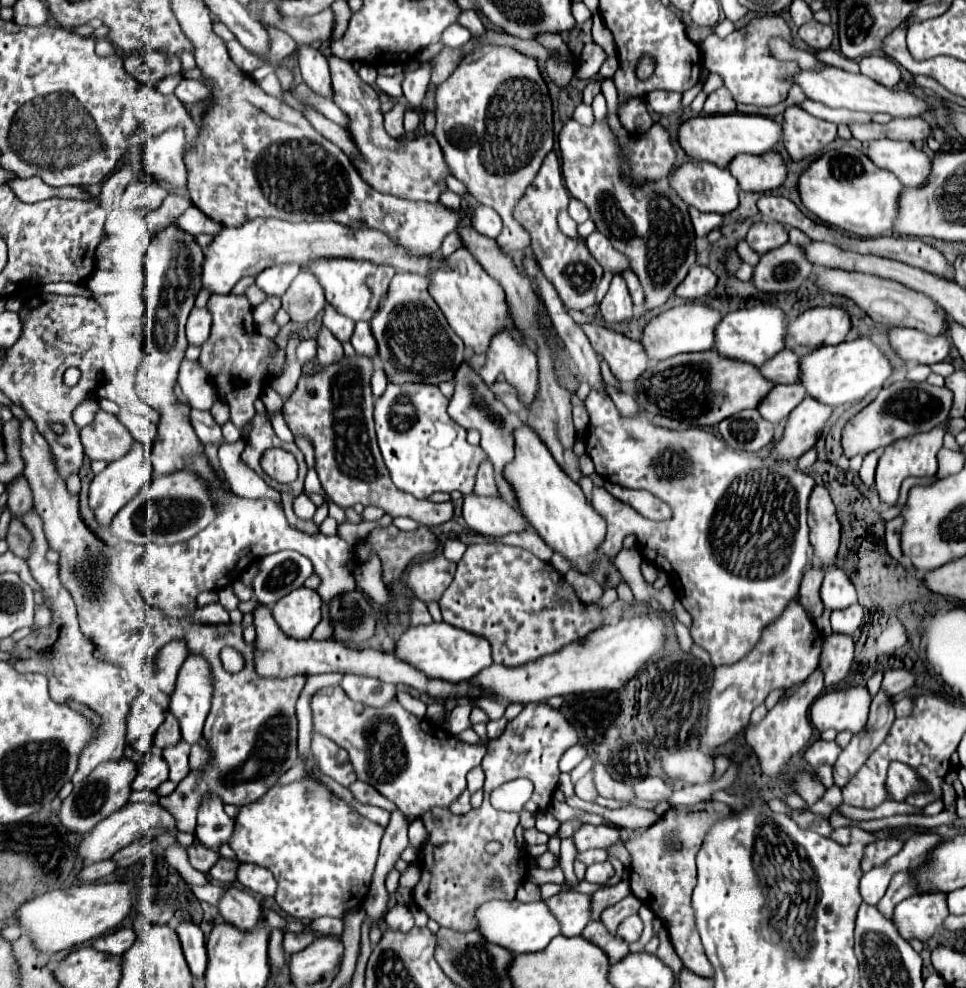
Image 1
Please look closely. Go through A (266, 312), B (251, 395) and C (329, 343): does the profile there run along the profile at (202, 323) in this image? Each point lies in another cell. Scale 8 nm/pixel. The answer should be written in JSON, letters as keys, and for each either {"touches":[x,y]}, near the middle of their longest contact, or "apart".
{"A":"apart","B":{"touches":[210,326]},"C":"apart"}

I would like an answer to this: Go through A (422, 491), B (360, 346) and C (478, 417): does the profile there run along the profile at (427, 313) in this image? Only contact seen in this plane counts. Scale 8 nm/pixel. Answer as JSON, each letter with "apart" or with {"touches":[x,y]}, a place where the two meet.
{"A":{"touches":[412,382]},"B":{"touches":[374,339]},"C":{"touches":[456,370]}}

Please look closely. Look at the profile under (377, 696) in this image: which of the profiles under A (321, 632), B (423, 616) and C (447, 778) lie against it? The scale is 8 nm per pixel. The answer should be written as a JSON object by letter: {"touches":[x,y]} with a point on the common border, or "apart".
{"A":"apart","B":"apart","C":{"touches":[363,703]}}

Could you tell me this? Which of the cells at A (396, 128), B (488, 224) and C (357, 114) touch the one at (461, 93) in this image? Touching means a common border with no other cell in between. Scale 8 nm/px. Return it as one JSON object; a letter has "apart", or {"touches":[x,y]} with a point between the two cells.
{"A":"apart","B":{"touches":[498,215]},"C":{"touches":[442,153]}}

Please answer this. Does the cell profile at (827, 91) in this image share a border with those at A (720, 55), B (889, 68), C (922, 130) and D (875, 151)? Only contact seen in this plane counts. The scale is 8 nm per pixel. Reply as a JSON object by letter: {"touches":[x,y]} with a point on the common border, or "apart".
{"A":{"touches":[794,74]},"B":{"touches":[877,81]},"C":{"touches":[909,117]},"D":"apart"}

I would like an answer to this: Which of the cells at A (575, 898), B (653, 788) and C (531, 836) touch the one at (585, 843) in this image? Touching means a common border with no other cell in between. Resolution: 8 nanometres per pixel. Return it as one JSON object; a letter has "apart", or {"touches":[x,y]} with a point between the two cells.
{"A":"apart","B":"apart","C":"apart"}

